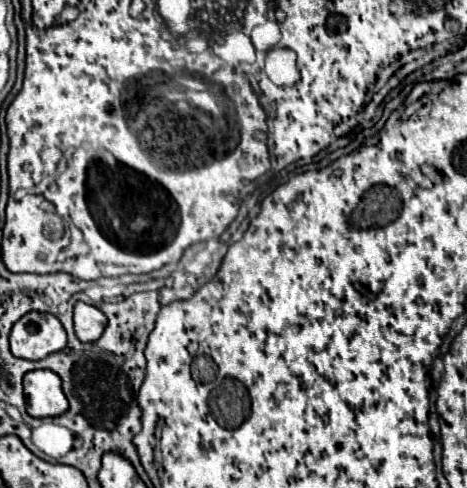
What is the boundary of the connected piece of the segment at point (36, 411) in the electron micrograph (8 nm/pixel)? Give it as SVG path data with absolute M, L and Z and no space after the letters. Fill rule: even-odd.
M33 370L23 378L27 414L33 418L55 418L67 412L69 402L61 390L61 380L51 370Z

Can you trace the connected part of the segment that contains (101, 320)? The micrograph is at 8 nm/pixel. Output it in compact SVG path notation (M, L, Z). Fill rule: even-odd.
M75 304L75 334L81 342L95 342L107 326L107 316L89 304Z

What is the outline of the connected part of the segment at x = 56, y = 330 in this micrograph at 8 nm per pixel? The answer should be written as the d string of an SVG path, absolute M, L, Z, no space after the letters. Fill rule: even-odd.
M29 312L13 324L9 344L13 356L41 360L51 352L63 350L67 346L67 334L57 316Z

